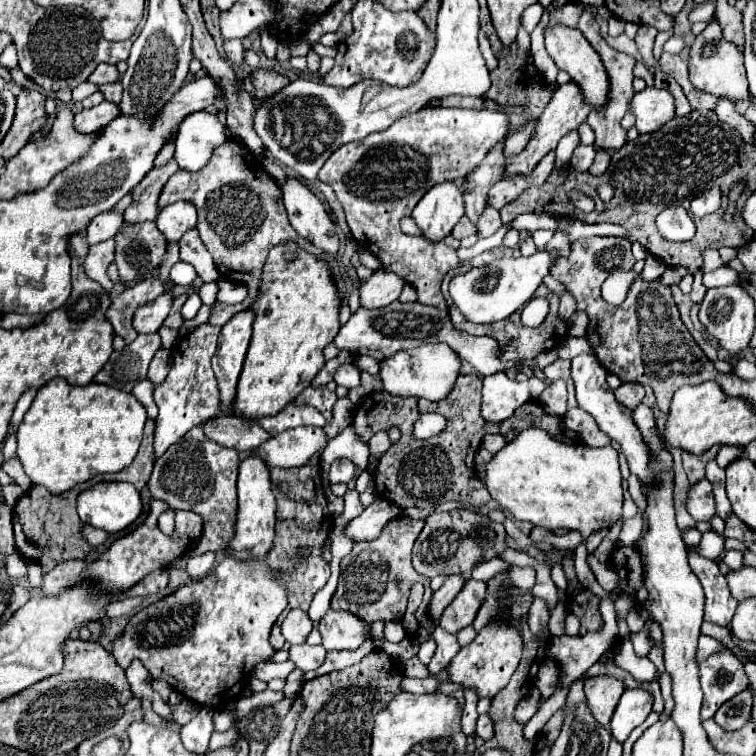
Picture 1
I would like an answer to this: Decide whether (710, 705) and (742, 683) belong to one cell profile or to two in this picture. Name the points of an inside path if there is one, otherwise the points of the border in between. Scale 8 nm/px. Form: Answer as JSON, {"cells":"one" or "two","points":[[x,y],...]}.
{"cells":"one","points":[[710,704],[719,697]]}

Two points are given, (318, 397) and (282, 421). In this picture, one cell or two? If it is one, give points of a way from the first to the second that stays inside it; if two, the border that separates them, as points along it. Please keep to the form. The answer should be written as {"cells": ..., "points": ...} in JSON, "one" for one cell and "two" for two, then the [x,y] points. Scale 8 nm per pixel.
{"cells":"two","points":[[294,401],[296,404],[307,404],[313,406],[316,410],[318,410],[320,414],[322,414],[324,418],[326,418],[327,421]]}

